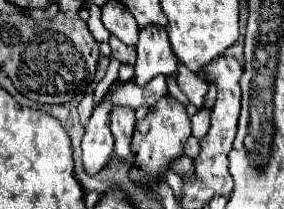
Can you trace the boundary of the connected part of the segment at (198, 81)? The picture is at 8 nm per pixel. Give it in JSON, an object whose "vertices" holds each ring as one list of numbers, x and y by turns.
{"vertices":[[178,64,178,84,182,92,188,96,188,100,194,102,198,108,202,108,204,94,208,92,208,82,198,74,192,74,192,70,188,70,186,66]]}

